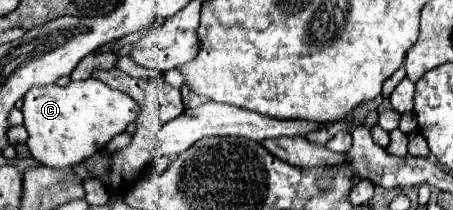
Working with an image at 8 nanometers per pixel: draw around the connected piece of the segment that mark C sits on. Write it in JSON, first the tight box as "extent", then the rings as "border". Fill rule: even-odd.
{"extent":[21,79,139,169],"border":[[[85,79],[71,81],[67,87],[35,87],[27,91],[21,111],[25,115],[23,125],[29,131],[27,147],[33,159],[47,167],[63,169],[73,167],[75,163],[81,163],[101,151],[115,135],[123,133],[125,127],[135,121],[139,107],[129,95],[115,91],[97,79]]]}

